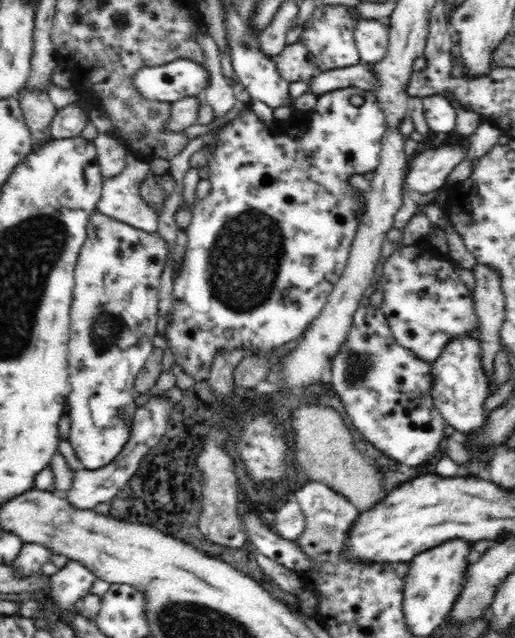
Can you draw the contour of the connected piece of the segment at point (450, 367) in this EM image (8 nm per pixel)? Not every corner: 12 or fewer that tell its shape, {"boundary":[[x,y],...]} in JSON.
{"boundary":[[454,337],[432,362],[432,398],[451,430],[484,426],[481,344]]}

